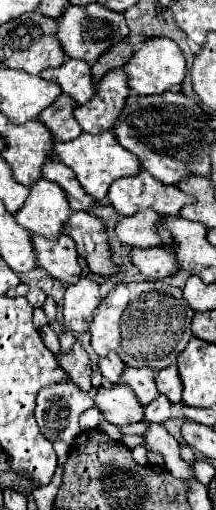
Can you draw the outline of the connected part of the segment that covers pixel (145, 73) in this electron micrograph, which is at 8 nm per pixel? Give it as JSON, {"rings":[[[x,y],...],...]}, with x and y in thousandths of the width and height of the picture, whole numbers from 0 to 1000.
{"rings":[[[713,73],[685,76],[620,108],[611,116],[583,124],[583,131],[565,131],[574,143],[593,147],[593,167],[620,182],[639,186],[750,186],[759,178],[787,178],[815,167],[843,167],[852,151],[861,151],[861,116],[833,100],[833,92],[769,73]]]}

